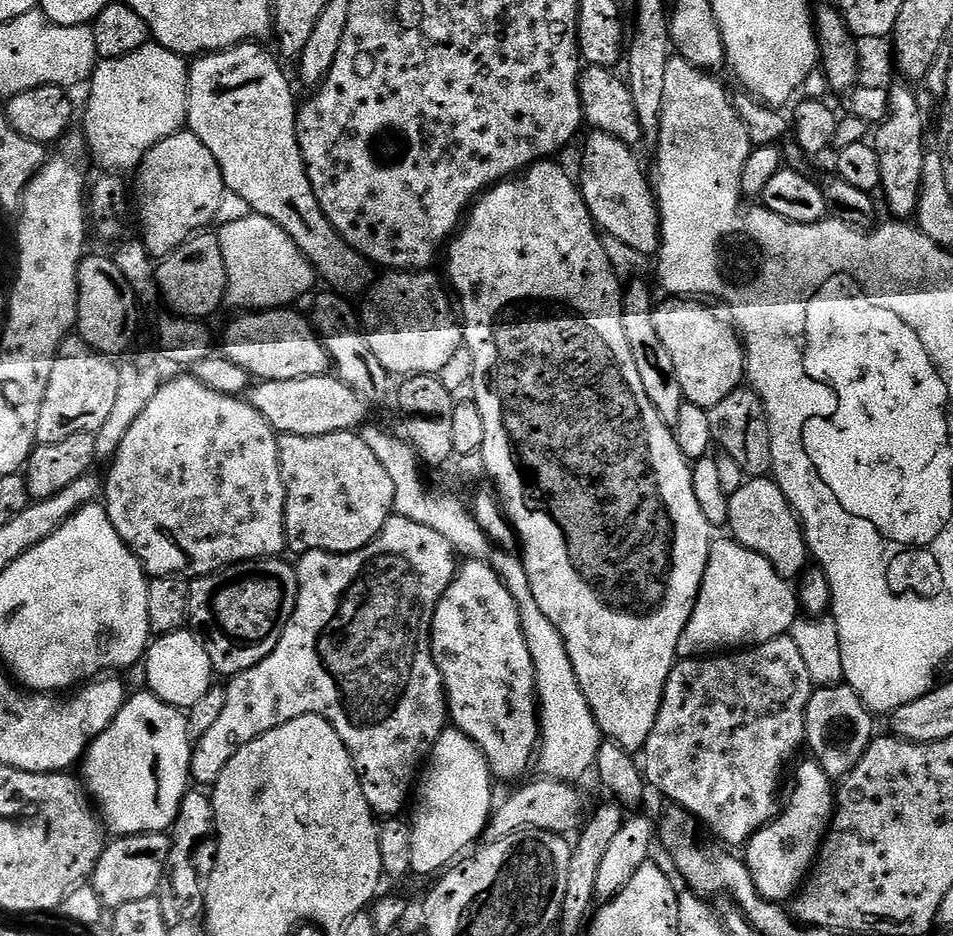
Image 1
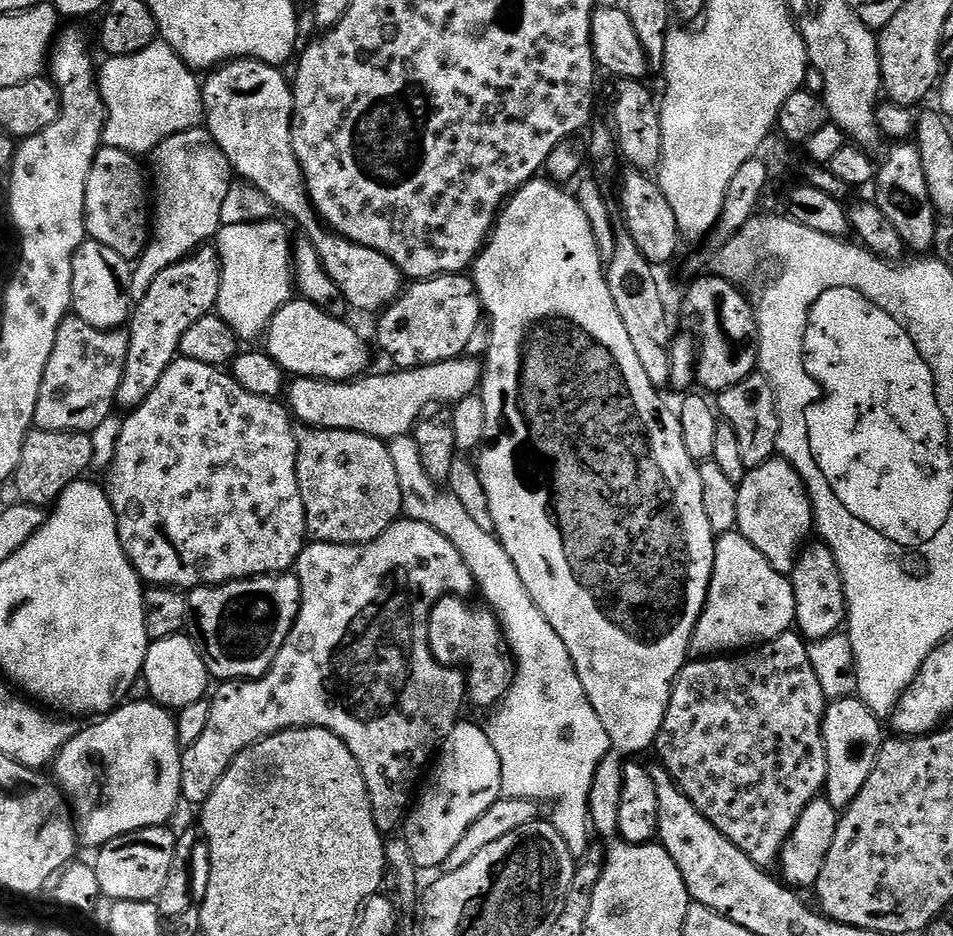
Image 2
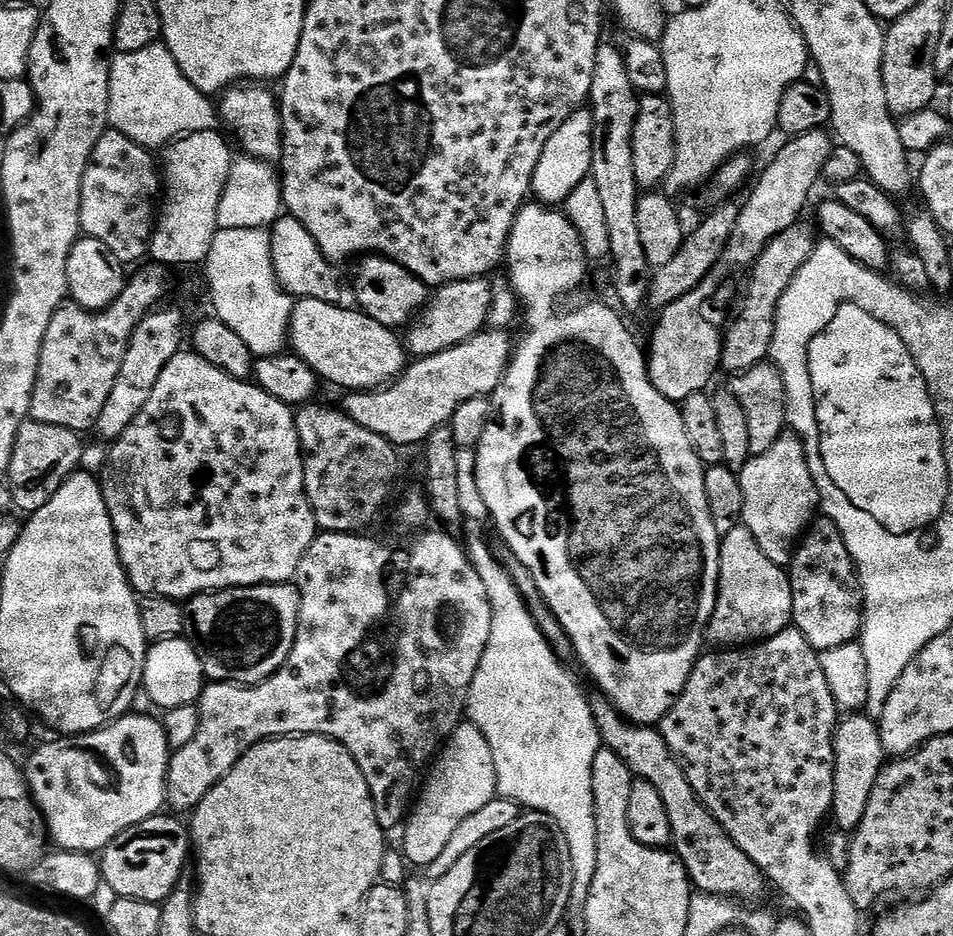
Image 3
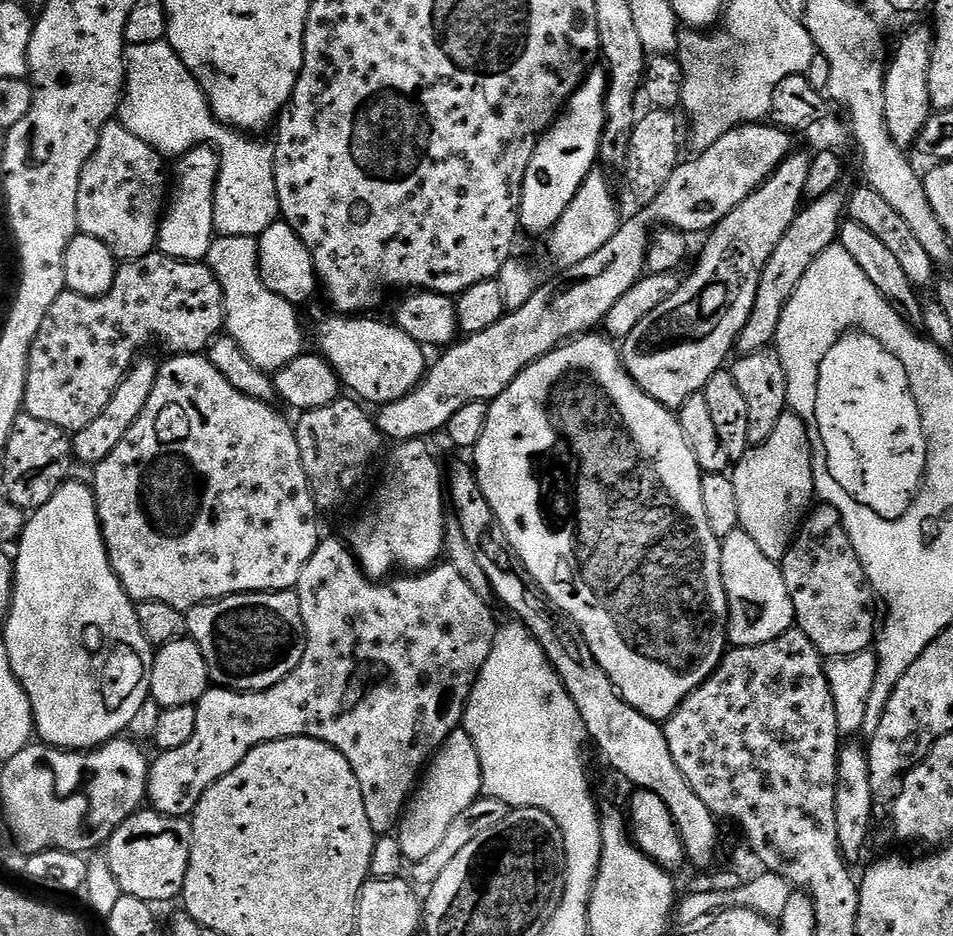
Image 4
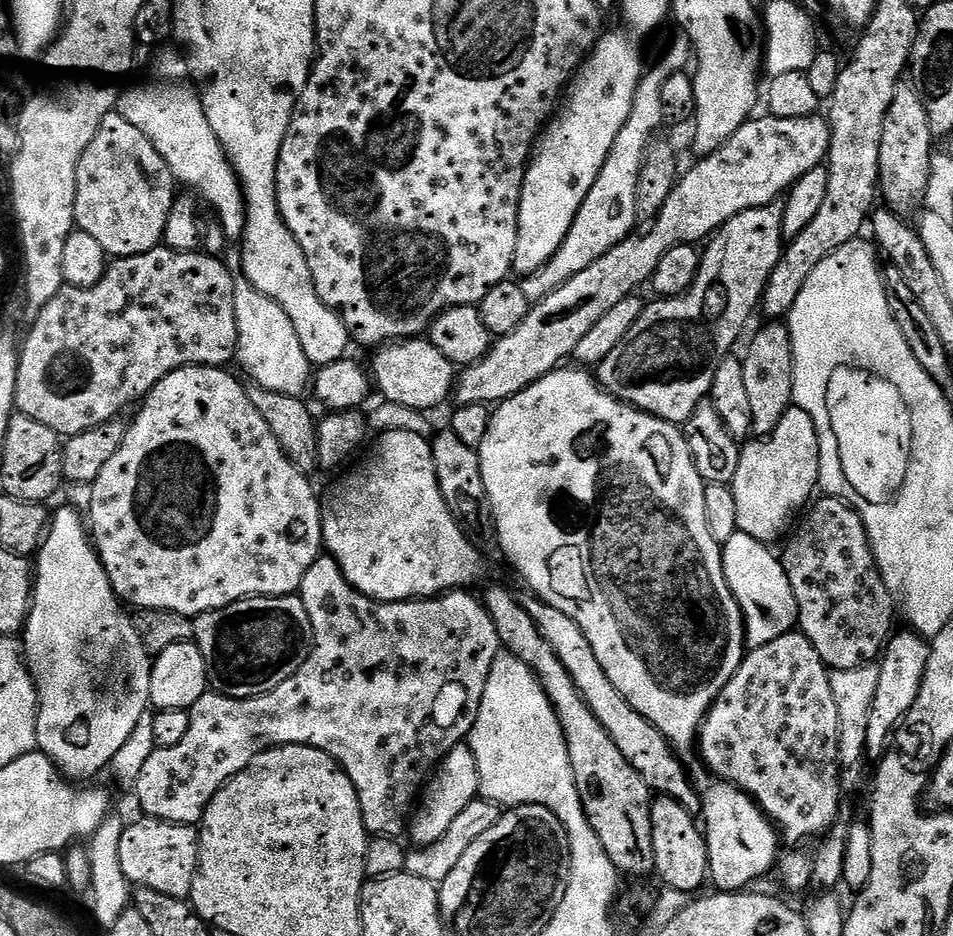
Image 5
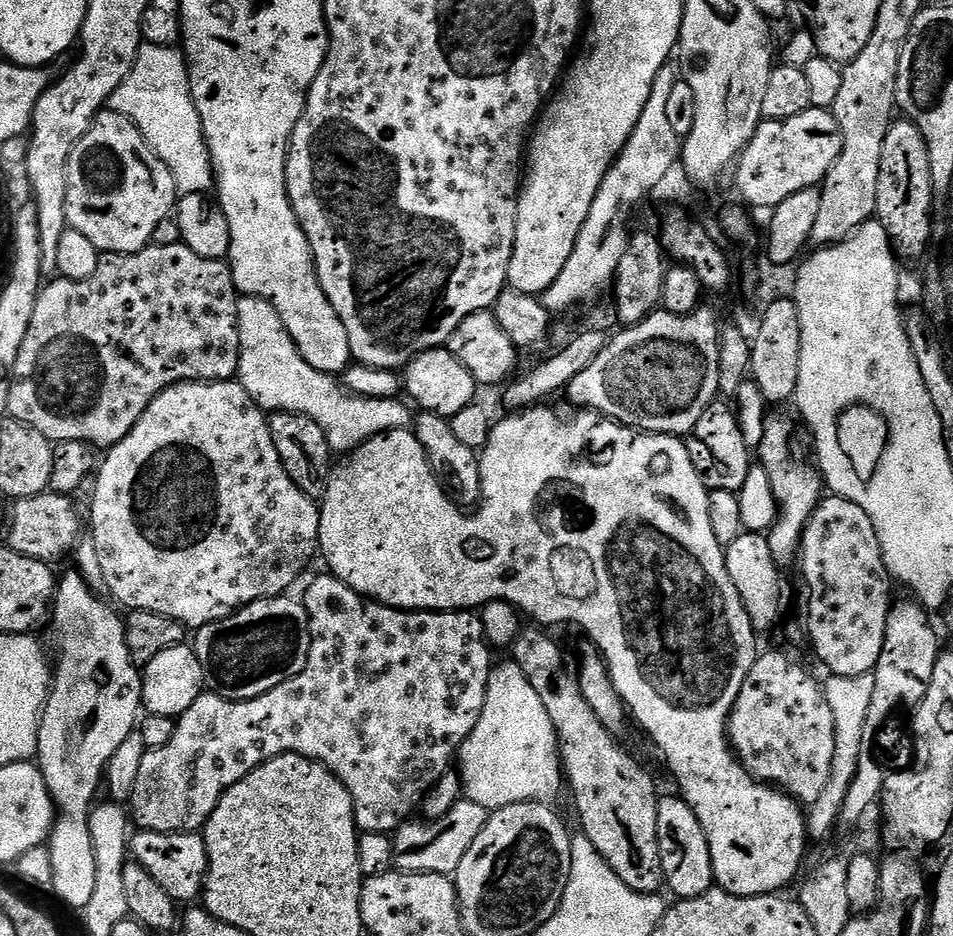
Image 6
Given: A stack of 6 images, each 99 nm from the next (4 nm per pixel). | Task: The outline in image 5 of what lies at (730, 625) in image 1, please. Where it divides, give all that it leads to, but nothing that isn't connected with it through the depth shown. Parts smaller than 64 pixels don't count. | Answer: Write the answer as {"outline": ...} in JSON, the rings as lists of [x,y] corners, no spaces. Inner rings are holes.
{"outline":[[[739,530],[722,545],[722,551],[726,582],[744,615],[744,639],[747,647],[761,648],[793,631],[800,615],[781,557],[777,553],[775,556],[769,545],[758,542],[750,538],[750,534]]]}

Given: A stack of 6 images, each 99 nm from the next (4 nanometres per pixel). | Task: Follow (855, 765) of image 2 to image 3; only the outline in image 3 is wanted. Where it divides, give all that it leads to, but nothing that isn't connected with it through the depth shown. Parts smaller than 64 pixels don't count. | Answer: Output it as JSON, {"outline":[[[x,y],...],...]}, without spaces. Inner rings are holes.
{"outline":[[[848,714],[837,723],[832,739],[834,746],[834,802],[831,819],[845,834],[855,832],[862,814],[866,814],[866,802],[874,791],[874,782],[886,763],[886,753],[882,746],[879,723],[867,714]]]}

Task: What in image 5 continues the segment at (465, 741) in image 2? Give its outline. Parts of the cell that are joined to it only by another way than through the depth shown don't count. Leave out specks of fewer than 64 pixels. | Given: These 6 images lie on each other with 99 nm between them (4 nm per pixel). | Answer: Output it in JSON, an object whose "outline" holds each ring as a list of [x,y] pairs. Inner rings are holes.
{"outline":[[[468,742],[454,746],[450,754],[440,763],[434,775],[429,779],[410,819],[406,829],[407,839],[412,839],[413,845],[425,848],[438,842],[446,830],[454,823],[454,818],[470,806],[480,796],[480,775],[478,762],[474,758]]]}

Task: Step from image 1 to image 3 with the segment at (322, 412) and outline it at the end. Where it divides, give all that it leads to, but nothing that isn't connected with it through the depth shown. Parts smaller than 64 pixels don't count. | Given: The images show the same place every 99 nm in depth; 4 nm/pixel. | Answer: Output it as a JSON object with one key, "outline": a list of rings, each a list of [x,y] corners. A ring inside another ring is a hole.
{"outline":[[[485,330],[450,350],[442,350],[442,354],[413,359],[391,384],[366,392],[348,392],[344,404],[342,403],[342,410],[347,416],[354,418],[358,426],[366,426],[366,430],[378,434],[378,438],[386,438],[386,442],[397,446],[423,445],[426,437],[434,434],[434,430],[451,425],[454,410],[462,406],[462,402],[470,402],[470,398],[479,396],[491,397],[495,392],[502,382],[514,351],[514,340],[508,335],[507,331]]]}

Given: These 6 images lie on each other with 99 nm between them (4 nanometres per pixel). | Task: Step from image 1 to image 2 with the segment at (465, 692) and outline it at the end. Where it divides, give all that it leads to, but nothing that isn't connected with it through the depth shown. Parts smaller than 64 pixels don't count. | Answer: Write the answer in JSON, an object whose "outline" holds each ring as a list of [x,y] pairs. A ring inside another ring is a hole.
{"outline":[[[444,596],[437,602],[428,619],[428,641],[439,664],[463,671],[467,699],[480,708],[492,710],[503,700],[512,684],[514,660],[495,612],[483,603],[471,604],[470,601],[462,596]]]}

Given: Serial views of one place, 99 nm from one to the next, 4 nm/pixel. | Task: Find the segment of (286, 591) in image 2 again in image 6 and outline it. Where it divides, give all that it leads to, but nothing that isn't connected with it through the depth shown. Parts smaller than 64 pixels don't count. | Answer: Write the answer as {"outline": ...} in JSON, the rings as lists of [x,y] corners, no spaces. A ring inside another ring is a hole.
{"outline":[[[285,594],[271,596],[265,600],[255,600],[245,604],[237,612],[232,612],[226,618],[195,629],[196,657],[206,670],[207,683],[219,695],[227,700],[253,700],[274,690],[274,686],[282,686],[282,682],[294,678],[306,666],[312,641],[308,612],[299,599],[291,600],[290,597],[291,595]]]}

